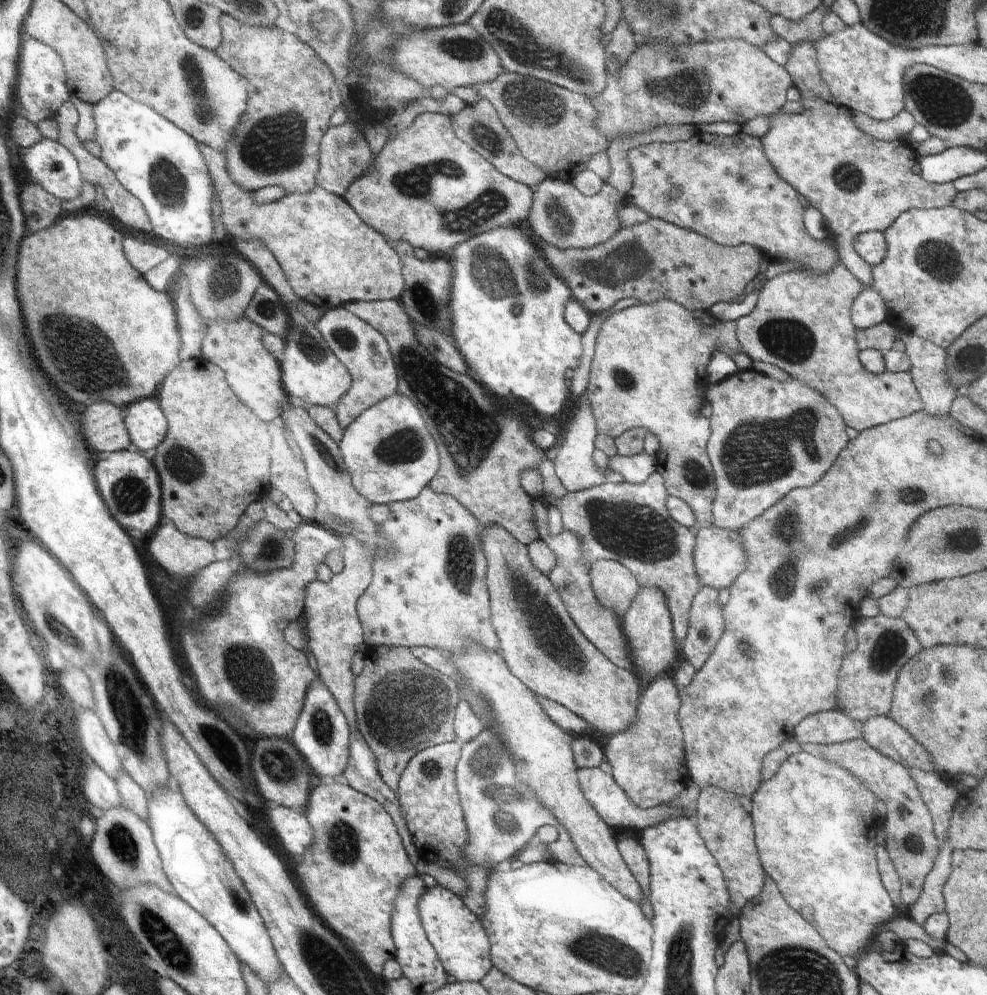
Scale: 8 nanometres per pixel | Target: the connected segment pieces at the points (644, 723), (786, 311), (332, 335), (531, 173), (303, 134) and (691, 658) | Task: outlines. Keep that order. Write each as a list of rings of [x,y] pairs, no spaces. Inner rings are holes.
[[[664,674],[654,678],[648,688],[642,690],[643,697],[638,703],[635,725],[624,732],[612,735],[604,748],[605,760],[612,766],[612,776],[622,787],[629,799],[642,809],[669,804],[686,788],[689,772],[683,747],[683,732],[677,719],[678,706],[681,705],[678,688],[672,676]]]
[[[840,259],[822,274],[811,273],[810,269],[795,269],[764,280],[755,308],[750,314],[734,321],[736,347],[753,361],[770,363],[782,369],[789,378],[798,379],[823,394],[838,409],[844,422],[859,432],[923,409],[923,402],[909,372],[893,373],[886,370],[883,374],[872,374],[862,366],[858,358],[861,348],[855,337],[857,328],[852,322],[850,309],[855,298],[865,288]]]
[[[336,307],[316,317],[321,332],[334,356],[346,367],[352,382],[348,392],[332,407],[343,430],[359,414],[397,391],[397,370],[387,340],[373,326],[344,307]]]
[[[481,98],[474,105],[466,105],[459,113],[450,116],[455,133],[460,140],[463,140],[474,152],[485,158],[498,172],[514,179],[516,182],[525,184],[535,189],[547,174],[526,160],[510,133],[499,119],[496,109],[488,100]]]
[[[224,13],[220,16],[220,22],[222,44],[216,54],[252,86],[246,108],[248,120],[240,122],[223,154],[231,180],[241,189],[254,193],[266,187],[280,187],[287,194],[310,192],[317,185],[315,178],[319,171],[319,144],[330,128],[330,117],[338,107],[343,107],[341,95],[344,90],[341,90],[330,67],[297,35],[278,27],[251,27]]]
[[[701,587],[694,595],[689,610],[686,638],[679,643],[682,654],[696,670],[700,670],[714,652],[724,627],[725,618],[723,607],[718,603],[718,591]]]

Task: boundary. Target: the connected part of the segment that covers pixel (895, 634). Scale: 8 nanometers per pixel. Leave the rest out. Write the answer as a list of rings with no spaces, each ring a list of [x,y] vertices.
[[[880,614],[875,617],[863,617],[855,627],[857,647],[854,652],[846,652],[838,673],[837,703],[840,712],[851,721],[860,720],[864,723],[869,718],[889,716],[894,687],[902,666],[906,664],[918,651],[923,648],[912,629],[898,617],[885,617]]]

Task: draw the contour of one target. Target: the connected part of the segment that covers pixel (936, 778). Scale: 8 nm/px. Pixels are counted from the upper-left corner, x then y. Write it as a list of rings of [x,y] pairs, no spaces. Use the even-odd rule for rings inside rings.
[[[908,767],[907,771],[914,779],[923,801],[930,811],[933,820],[933,833],[940,846],[948,838],[950,817],[956,804],[956,786],[946,782],[936,773],[927,773],[911,767]]]

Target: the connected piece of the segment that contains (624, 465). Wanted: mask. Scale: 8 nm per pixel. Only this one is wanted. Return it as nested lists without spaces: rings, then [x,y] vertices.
[[[646,451],[635,455],[616,454],[609,457],[610,470],[619,472],[624,480],[629,483],[643,483],[656,470],[654,457]]]

